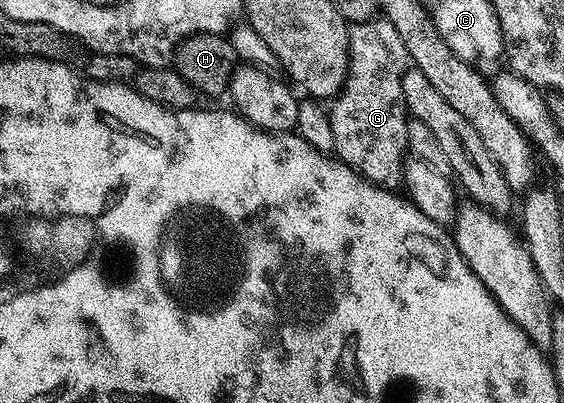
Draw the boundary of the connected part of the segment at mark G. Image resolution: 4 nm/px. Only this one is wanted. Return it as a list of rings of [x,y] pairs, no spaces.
[[[374,21],[355,23],[349,27],[349,72],[345,78],[345,86],[341,88],[328,108],[331,133],[335,133],[333,151],[341,162],[355,168],[379,187],[393,189],[398,186],[396,183],[400,184],[403,179],[403,168],[407,162],[409,146],[407,112],[403,97],[403,73],[409,70],[410,66],[409,54],[399,33],[395,33],[395,25],[387,21]]]

